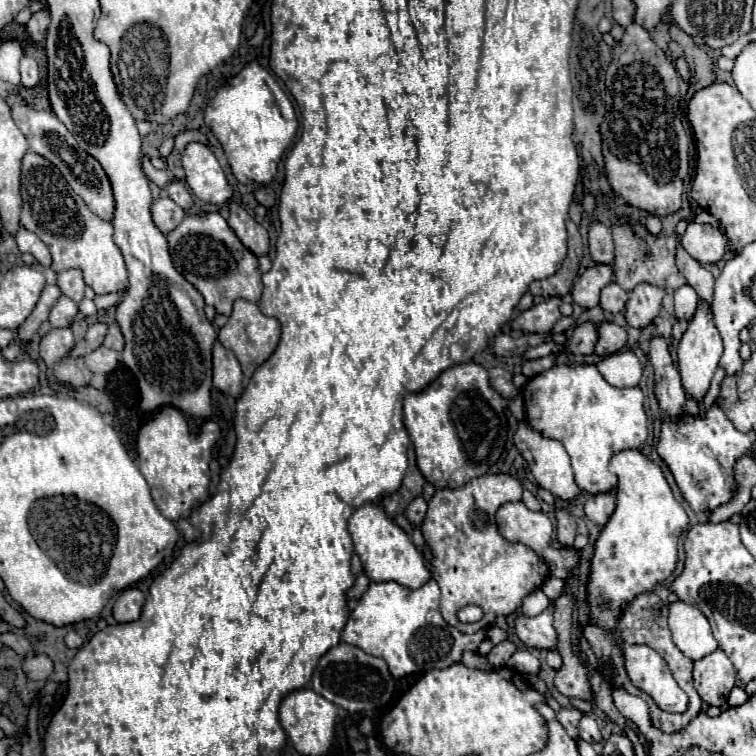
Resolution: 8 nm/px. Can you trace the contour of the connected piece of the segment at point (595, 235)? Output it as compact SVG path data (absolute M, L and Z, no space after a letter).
M596 222L588 230L590 256L596 264L614 264L614 240L608 226Z

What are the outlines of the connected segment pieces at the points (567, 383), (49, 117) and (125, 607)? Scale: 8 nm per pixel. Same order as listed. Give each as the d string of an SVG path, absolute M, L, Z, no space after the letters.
M580 364L580 366L552 366L550 370L532 376L520 390L524 398L526 422L534 432L544 438L552 438L562 442L566 448L574 478L580 490L590 494L612 492L618 484L618 478L608 470L610 458L622 450L644 450L648 440L648 418L644 412L644 394L640 388L614 388L610 386L594 364Z
M16 102L12 106L12 120L20 128L20 132L26 136L30 150L44 156L46 160L50 160L62 172L62 176L68 180L72 190L88 204L88 208L92 208L92 212L96 212L102 220L110 222L112 212L114 212L114 200L112 200L112 188L110 188L108 176L104 174L98 160L92 158L88 152L84 152L78 146L76 138L66 130L66 126L52 112L36 110L36 108L28 106L26 102Z
M128 588L124 590L118 600L114 602L112 614L116 622L136 622L142 614L142 606L144 606L146 596L138 590L138 588Z

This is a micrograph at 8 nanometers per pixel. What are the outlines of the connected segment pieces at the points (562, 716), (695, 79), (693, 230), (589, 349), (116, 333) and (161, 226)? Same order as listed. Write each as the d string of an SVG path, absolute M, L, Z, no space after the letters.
M560 708L560 710L556 712L556 718L558 718L560 724L566 728L566 732L576 740L576 738L578 738L576 724L578 724L578 720L582 718L582 712L576 710L576 708Z
M678 26L670 28L670 36L684 48L684 56L690 64L690 70L694 70L692 78L690 78L690 88L692 90L702 90L706 86L712 86L716 82L714 76L714 60L706 54L706 50L698 48L692 38L682 32Z
M690 222L680 238L680 244L700 264L714 264L726 252L726 238L708 224Z
M586 320L574 328L574 336L570 338L568 350L572 354L594 354L594 346L598 342L598 324L592 320Z
M110 324L110 326L108 326L106 338L104 338L104 346L106 346L106 348L112 348L112 350L116 350L116 352L122 352L122 348L124 348L124 338L122 338L122 332L120 332L118 324Z
M158 198L152 202L152 220L162 234L174 230L184 218L184 210L170 198Z

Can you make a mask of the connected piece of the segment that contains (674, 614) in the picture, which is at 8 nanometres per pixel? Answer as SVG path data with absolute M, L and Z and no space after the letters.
M686 602L670 604L668 624L674 644L690 660L700 660L718 648L706 616L696 606L690 606Z

